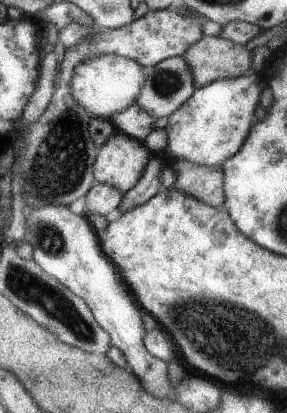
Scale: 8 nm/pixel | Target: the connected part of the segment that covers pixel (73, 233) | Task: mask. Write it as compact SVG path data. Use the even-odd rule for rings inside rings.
M51 203L37 207L37 209L24 207L27 217L25 241L33 246L32 260L43 269L44 273L59 281L65 289L69 289L71 293L75 293L79 299L83 299L84 303L89 305L96 323L111 337L112 346L117 347L125 355L131 371L139 377L139 381L147 393L151 393L155 397L172 397L174 388L167 372L168 363L151 356L145 348L143 337L145 337L147 330L143 325L142 308L132 295L130 287L125 283L117 265L113 264L102 251L101 240L88 223L87 217L79 212L71 211L69 207L70 205L51 205Z

